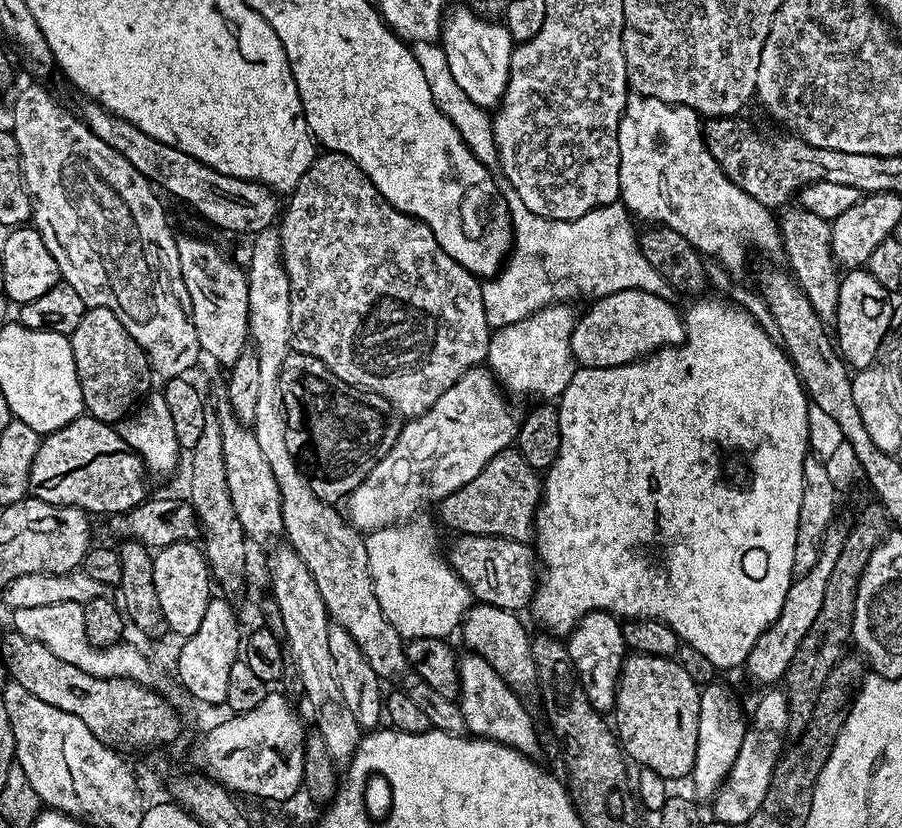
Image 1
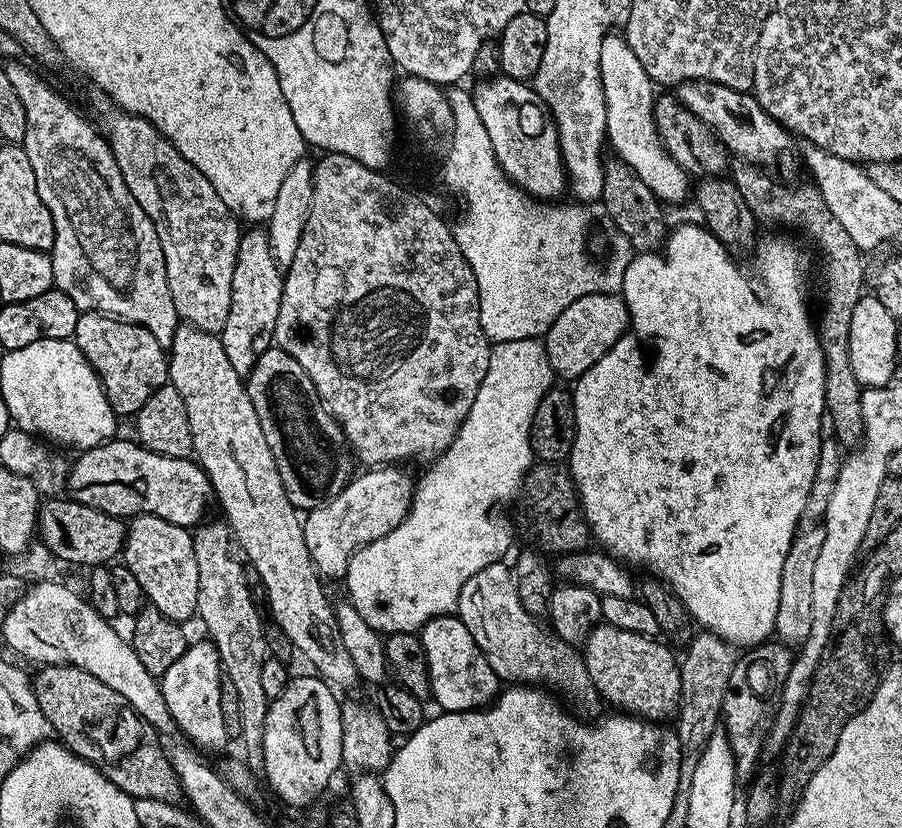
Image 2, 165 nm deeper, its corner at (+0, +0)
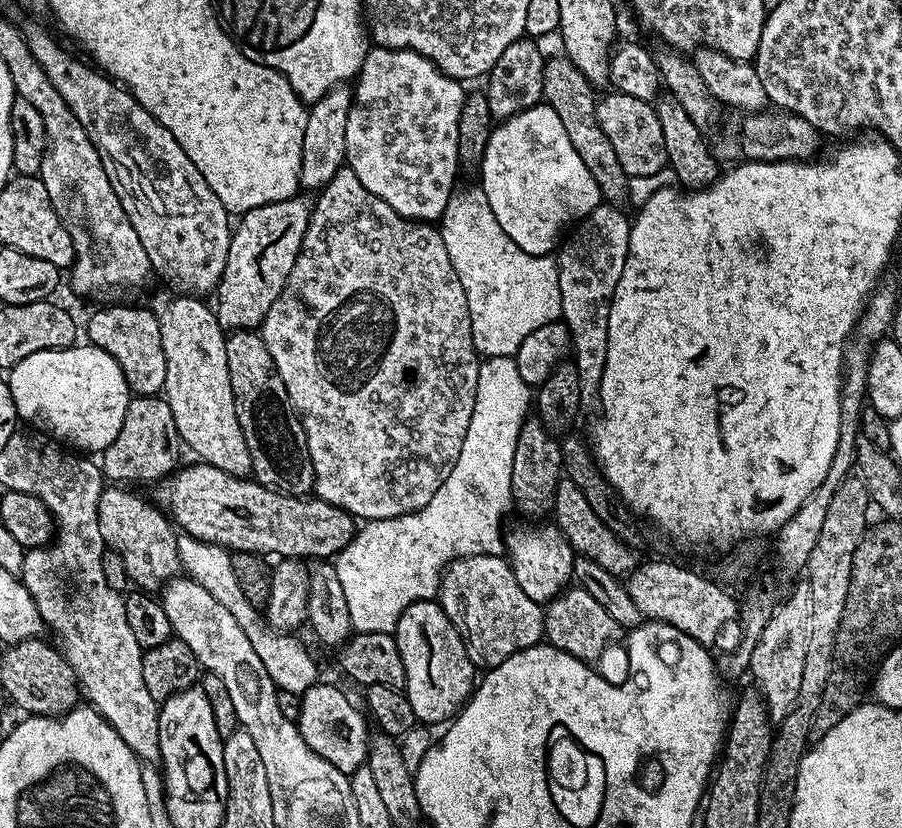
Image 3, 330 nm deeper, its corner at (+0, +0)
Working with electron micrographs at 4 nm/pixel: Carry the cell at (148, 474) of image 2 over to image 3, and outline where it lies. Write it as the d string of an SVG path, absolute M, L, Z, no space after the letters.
M203 462L191 463L177 467L172 475L159 481L155 485L154 500L160 511L167 515L181 533L196 540L218 544L231 553L252 552L267 554L269 557L276 556L275 558L334 558L352 541L358 531L354 517L330 502L319 498L288 496L284 492L277 492L275 488L256 483L255 479L231 476L226 474L226 470L218 470Z

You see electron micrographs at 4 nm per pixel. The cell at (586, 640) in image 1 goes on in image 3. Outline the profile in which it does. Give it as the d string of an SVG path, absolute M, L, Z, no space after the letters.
M555 523L537 524L540 524L537 528L520 528L517 532L507 533L506 556L512 565L514 578L518 578L518 586L522 586L522 591L528 597L534 598L536 604L547 606L559 592L563 592L573 583L572 567L577 555Z

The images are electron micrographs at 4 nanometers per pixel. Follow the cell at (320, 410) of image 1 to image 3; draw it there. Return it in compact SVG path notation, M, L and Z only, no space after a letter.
M256 330L228 332L226 366L230 366L230 386L234 390L234 410L250 446L251 475L256 483L275 488L288 496L307 497L316 487L316 475L300 415L292 407L286 386L266 350L263 335Z

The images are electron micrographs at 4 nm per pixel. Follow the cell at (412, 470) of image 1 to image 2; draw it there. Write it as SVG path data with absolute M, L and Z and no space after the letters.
M372 466L364 473L353 475L348 485L334 498L330 498L322 506L311 509L303 517L304 537L306 538L306 550L310 550L310 558L314 562L317 572L321 577L329 581L347 577L348 563L352 561L352 555L362 546L390 534L394 526L398 526L408 513L408 507L412 505L412 493L414 480L404 476L403 467L400 466Z

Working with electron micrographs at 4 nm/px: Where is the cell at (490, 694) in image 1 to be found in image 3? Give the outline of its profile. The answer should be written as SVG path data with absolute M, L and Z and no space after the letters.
M419 600L402 610L394 635L406 670L402 691L417 721L421 725L451 721L467 704L478 680L478 669L470 662L459 628L454 627L436 600Z

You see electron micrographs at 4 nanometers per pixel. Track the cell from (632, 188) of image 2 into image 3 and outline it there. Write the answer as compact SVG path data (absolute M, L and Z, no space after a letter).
M563 54L549 55L544 62L544 100L562 118L562 127L574 150L586 162L586 170L594 174L594 182L598 182L601 197L608 202L624 202L628 200L628 175L622 170L622 162L618 162L618 154L614 154L614 146L606 136L596 117L596 102L598 99L593 85L574 66L574 62Z

